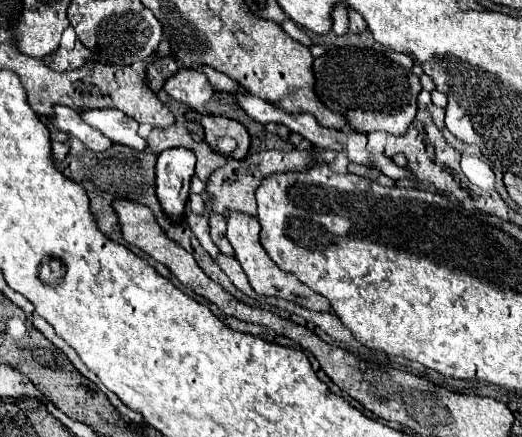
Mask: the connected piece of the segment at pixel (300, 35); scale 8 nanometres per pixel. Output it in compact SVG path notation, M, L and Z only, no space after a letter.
M286 19L281 25L283 30L299 43L303 43L303 45L307 45L307 47L311 47L311 45L313 45L313 41L309 39L309 35L307 35L305 31L300 29L290 19Z

